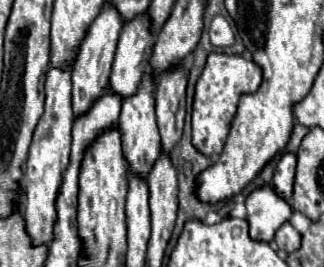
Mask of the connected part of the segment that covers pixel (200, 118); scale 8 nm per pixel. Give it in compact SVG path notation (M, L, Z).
M226 53L208 55L206 67L196 83L194 109L192 109L192 135L194 135L192 143L202 155L214 157L222 153L240 97L254 93L260 87L260 83L262 83L262 71L254 61L246 61L242 55L226 55Z

